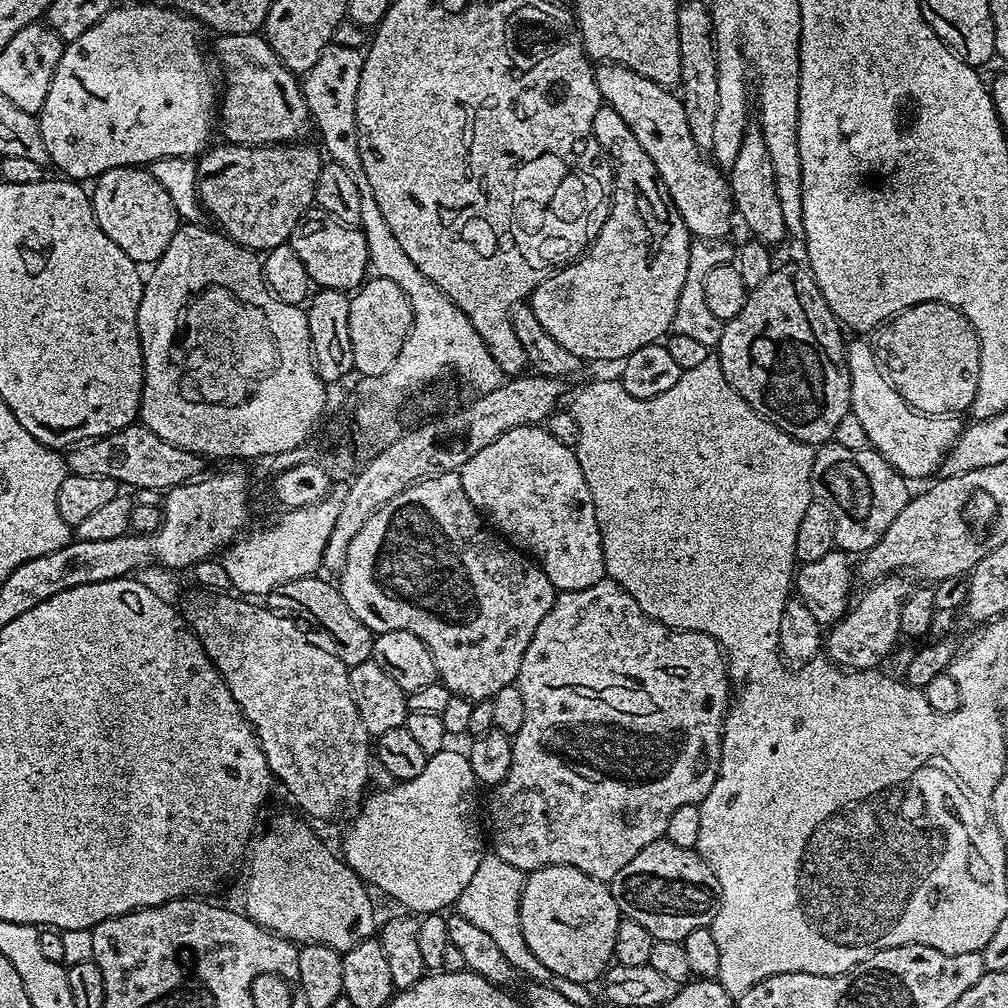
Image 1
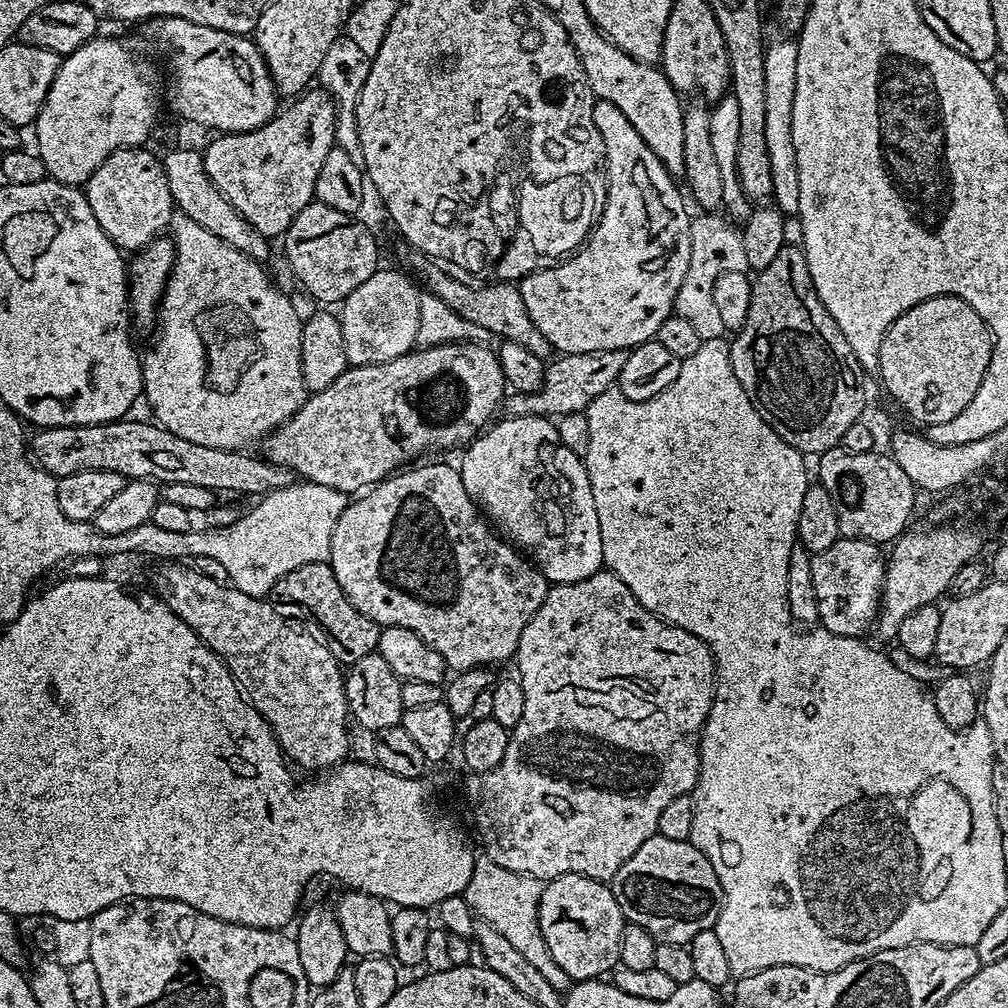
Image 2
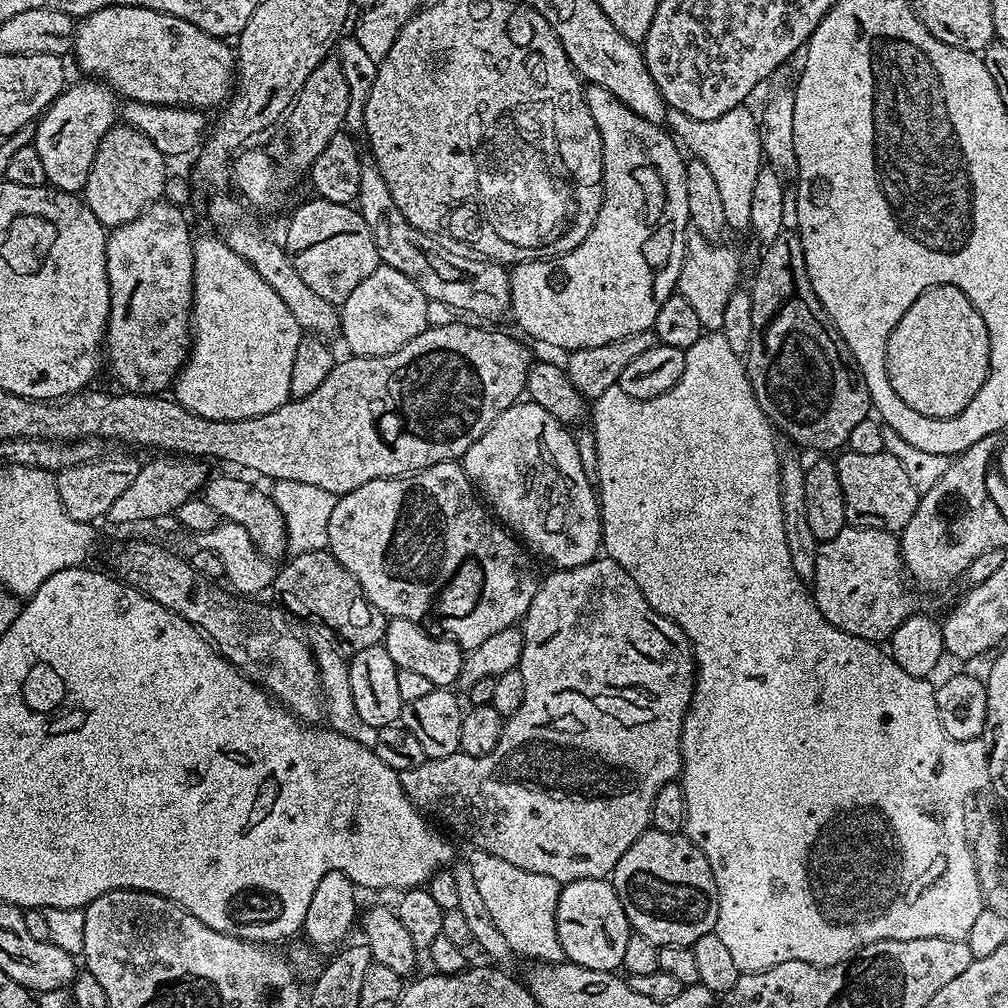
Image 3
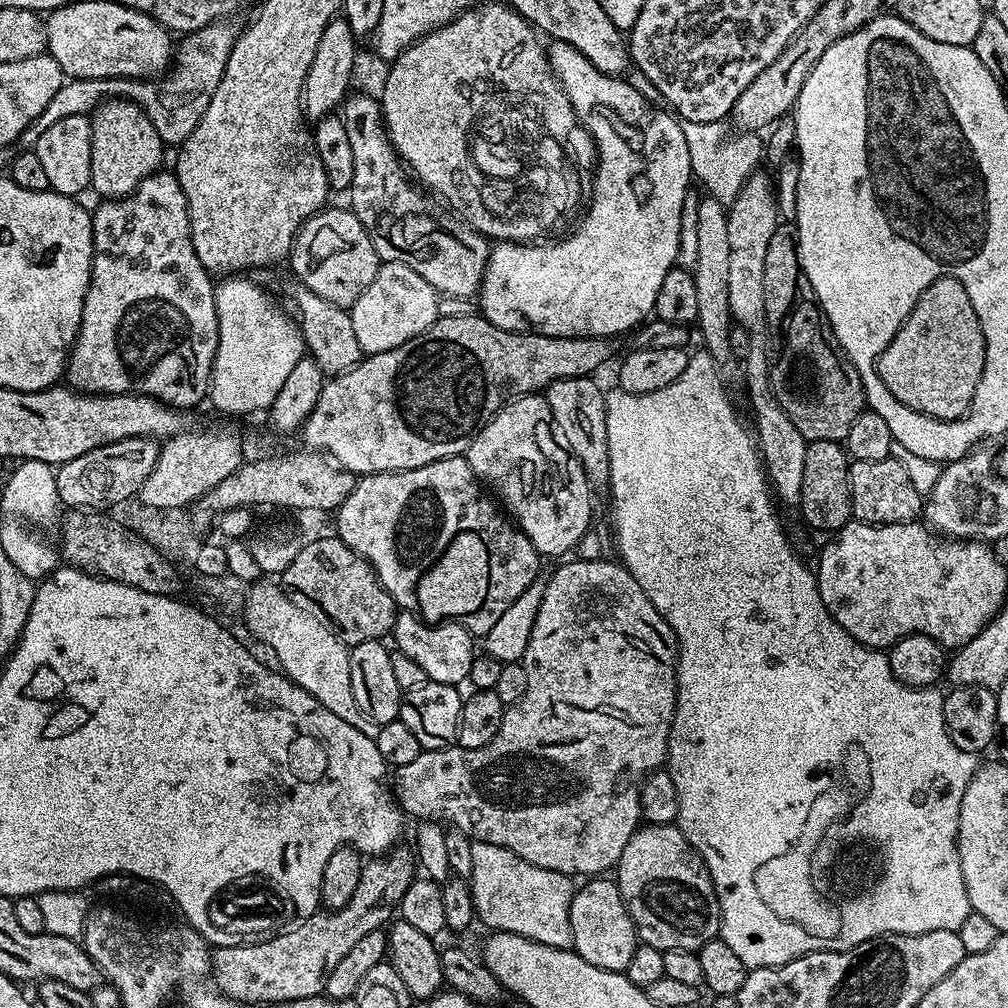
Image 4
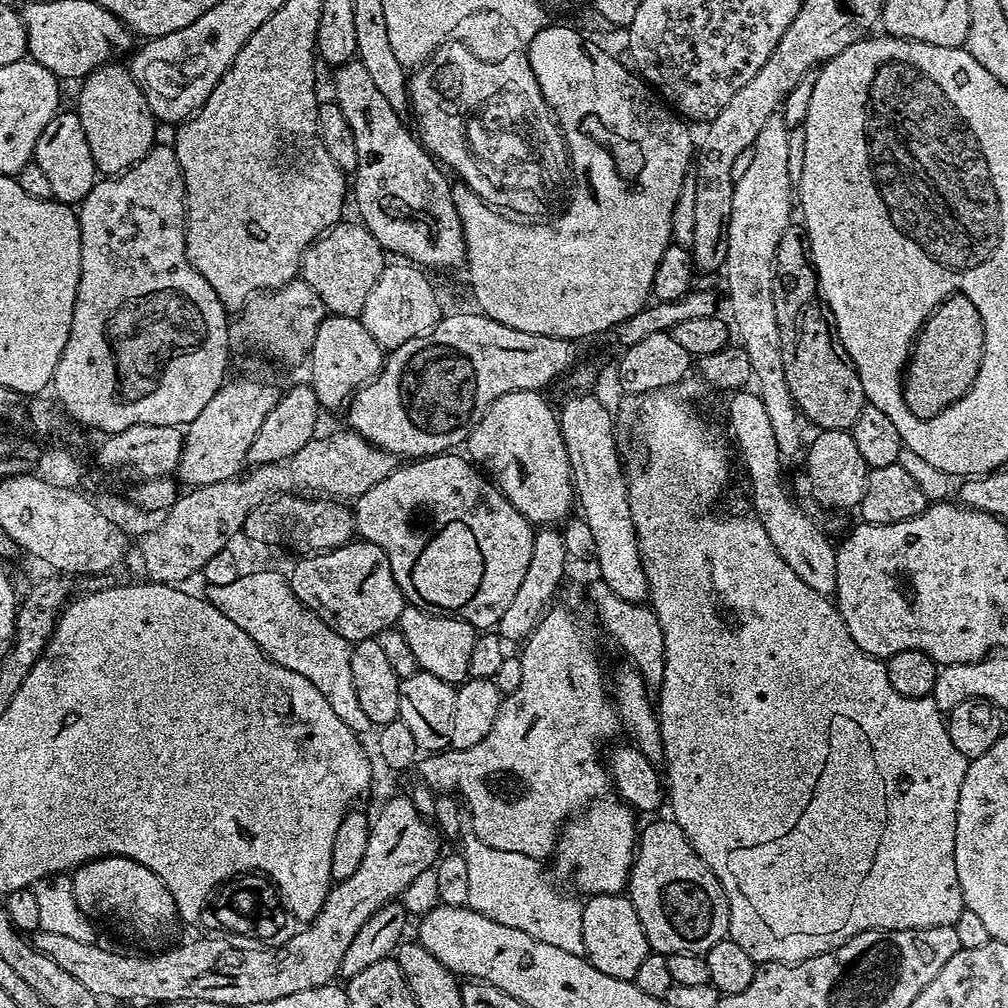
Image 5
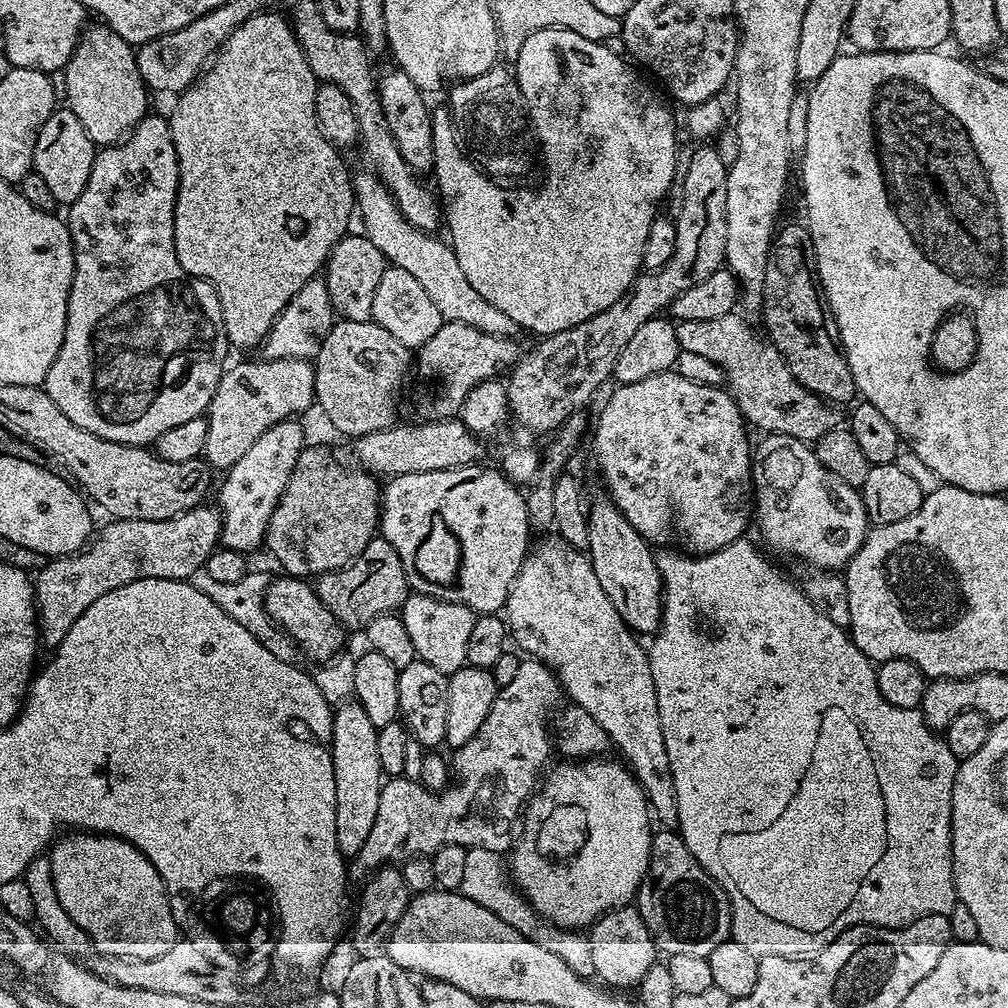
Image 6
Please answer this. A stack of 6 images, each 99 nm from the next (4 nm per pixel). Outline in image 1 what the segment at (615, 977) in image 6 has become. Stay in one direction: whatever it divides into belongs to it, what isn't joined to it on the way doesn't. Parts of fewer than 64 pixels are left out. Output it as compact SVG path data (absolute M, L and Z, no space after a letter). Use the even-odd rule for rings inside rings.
M551 864L531 873L524 881L524 889L522 890L522 898L520 899L520 925L522 926L522 936L526 938L526 946L530 946L534 958L538 958L538 962L542 962L542 966L546 966L546 970L550 970L554 974L562 974L562 978L569 985L588 984L591 980L599 981L604 973L608 971L614 960L612 955L612 951L614 950L614 934L618 934L618 926L621 919L620 907L614 902L611 887L603 880L590 878L585 872L578 870L574 866Z

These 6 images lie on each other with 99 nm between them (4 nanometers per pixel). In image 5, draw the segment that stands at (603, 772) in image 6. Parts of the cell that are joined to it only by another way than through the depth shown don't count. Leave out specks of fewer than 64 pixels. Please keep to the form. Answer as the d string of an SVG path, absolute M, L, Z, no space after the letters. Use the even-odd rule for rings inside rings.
M608 799L593 800L579 815L569 819L561 827L554 849L557 870L576 884L577 893L584 892L588 896L623 893L628 887L628 874L636 851L637 813L619 799Z

